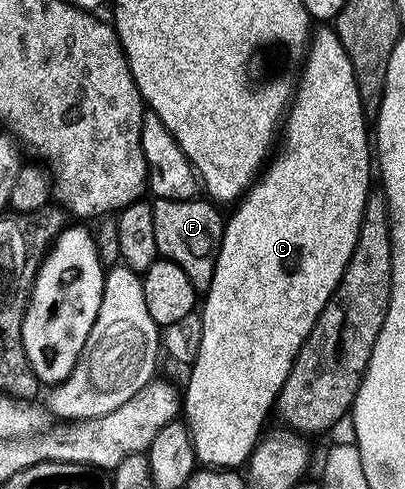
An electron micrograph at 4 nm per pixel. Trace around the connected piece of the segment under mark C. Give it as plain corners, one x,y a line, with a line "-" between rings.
319,28
312,33
309,45
305,51
305,61
297,78
295,97
281,126
281,145
274,151
273,157
266,163
265,169
252,182
247,193
238,199
231,218
226,219
223,228
223,239
217,256
217,268
213,272
211,286
205,292
201,302
201,317
203,319
203,335
201,336
200,352
194,363
189,366
191,375
187,378
187,391
181,394
181,414
187,423
187,431
191,434
191,443
195,449
195,460
203,468
239,468
250,459
255,450
255,444
264,433
263,421
267,413
272,413
281,388
293,368
293,360
305,344
313,324
317,324
317,316
325,308
329,296
337,288
349,260
353,256
353,248
359,239
359,229
363,219
363,209
367,207
367,196
372,193
371,174
373,178
373,150
369,145
369,118
363,108
361,92
357,92
357,76
338,34
331,28

